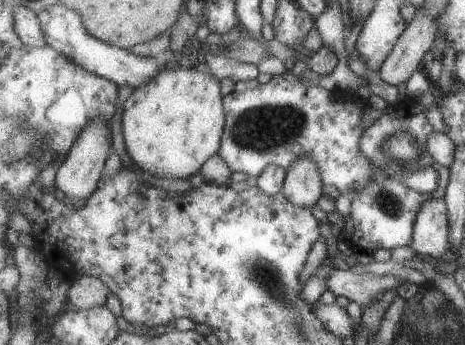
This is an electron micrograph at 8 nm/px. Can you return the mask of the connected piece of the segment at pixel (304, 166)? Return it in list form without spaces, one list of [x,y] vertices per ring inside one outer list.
[[[298,157],[298,163],[289,170],[284,191],[294,205],[314,207],[325,195],[322,169],[312,157]]]

